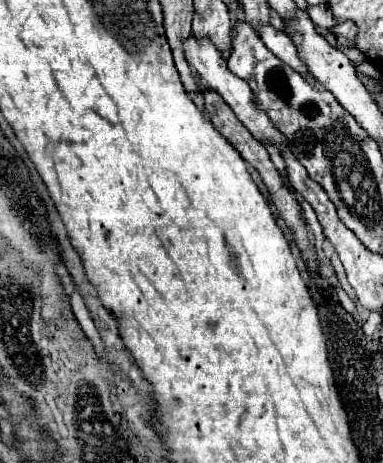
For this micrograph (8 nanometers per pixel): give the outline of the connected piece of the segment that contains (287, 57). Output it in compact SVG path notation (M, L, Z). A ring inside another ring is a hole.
M263 24L263 26L259 26L259 36L261 36L261 40L265 42L265 46L267 46L279 60L283 60L283 62L289 64L291 68L299 70L307 80L311 78L307 66L299 60L297 48L293 46L293 42L291 42L291 38L289 38L287 34L275 30L271 24Z

